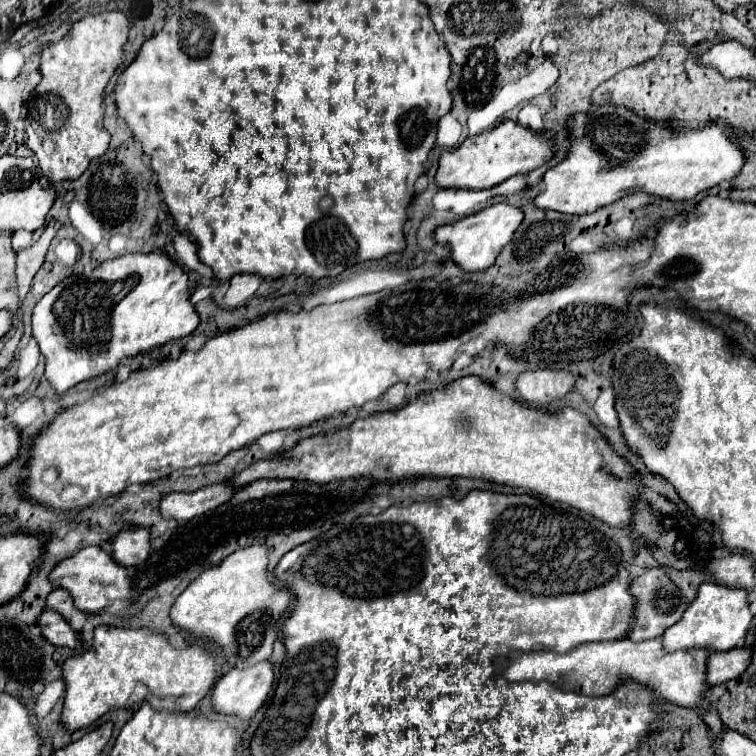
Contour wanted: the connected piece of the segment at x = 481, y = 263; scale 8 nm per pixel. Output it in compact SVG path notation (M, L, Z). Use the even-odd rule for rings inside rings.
M497 203L491 207L485 207L457 223L449 223L443 225L435 231L435 239L437 241L445 241L451 251L453 251L453 259L455 263L465 269L465 271L483 271L487 267L491 267L499 255L499 251L511 241L513 233L517 231L517 227L523 221L523 211L519 207L507 205L507 203Z

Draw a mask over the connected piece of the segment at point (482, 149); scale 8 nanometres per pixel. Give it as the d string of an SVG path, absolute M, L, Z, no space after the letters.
M505 119L495 129L467 137L455 151L445 151L439 161L437 185L451 189L489 189L517 173L529 173L555 155L555 145L545 137L543 131L535 131L519 125L517 121Z

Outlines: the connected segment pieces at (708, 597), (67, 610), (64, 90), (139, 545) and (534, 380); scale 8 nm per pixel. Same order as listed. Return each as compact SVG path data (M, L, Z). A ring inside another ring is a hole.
M703 583L697 597L683 613L683 617L667 629L663 635L663 649L667 653L679 649L707 649L707 651L729 651L741 641L749 629L753 615L747 603L747 591L739 587L723 587L717 583Z
M55 589L55 591L47 597L47 609L57 611L57 613L63 613L65 617L69 617L69 615L75 611L71 593L67 593L65 589Z
M105 11L77 21L71 31L41 53L43 81L27 101L27 147L37 155L49 183L77 179L91 159L103 155L111 135L103 127L103 97L109 79L123 61L129 19L121 11Z
M133 527L129 531L121 531L113 539L113 557L117 563L125 567L133 567L143 563L149 557L151 543L149 531L143 527Z
M527 371L521 373L517 379L517 391L519 397L525 403L533 403L539 407L547 407L559 399L563 399L567 393L573 391L575 377L569 371Z

